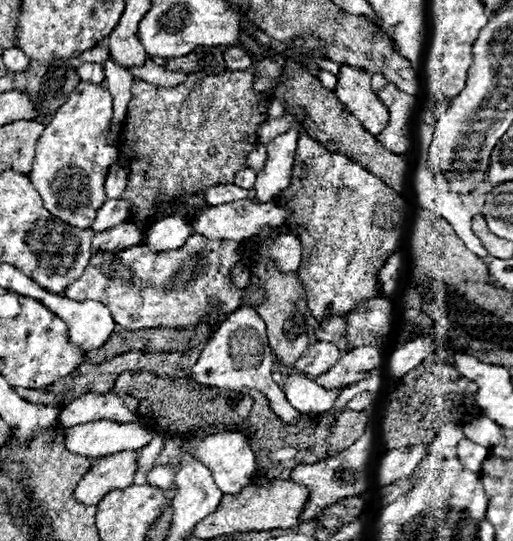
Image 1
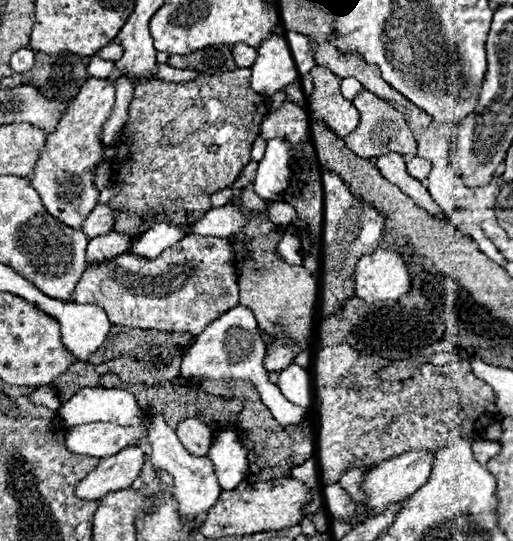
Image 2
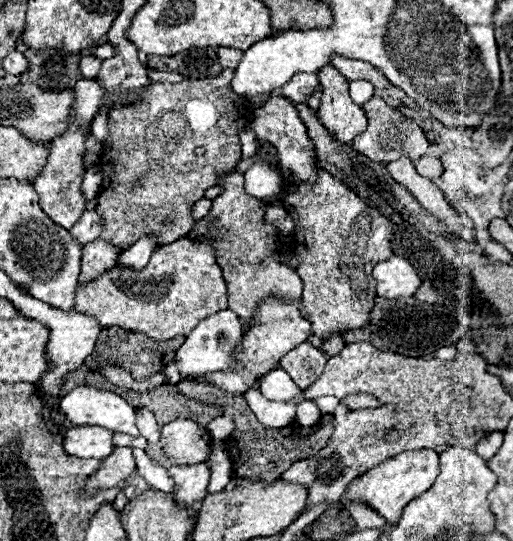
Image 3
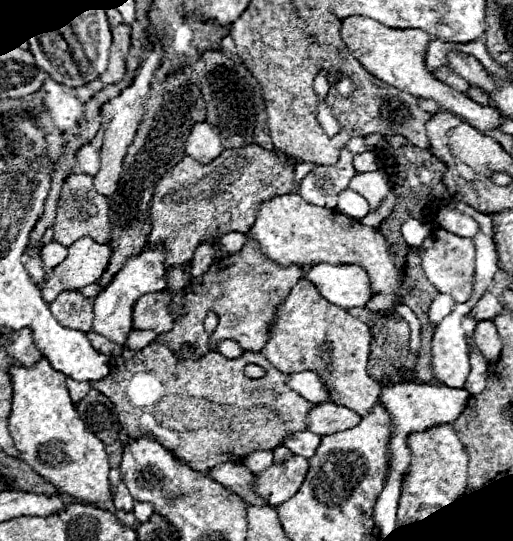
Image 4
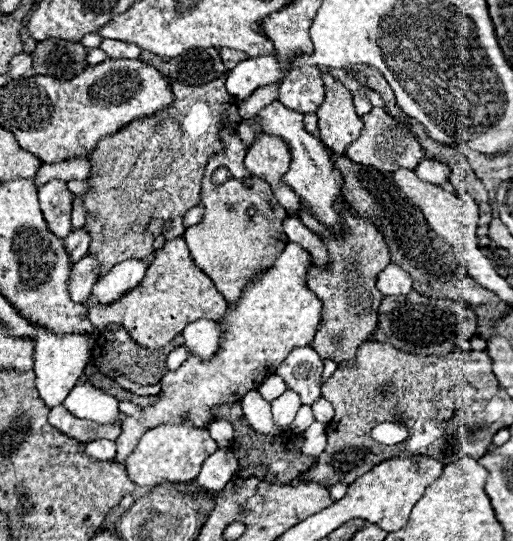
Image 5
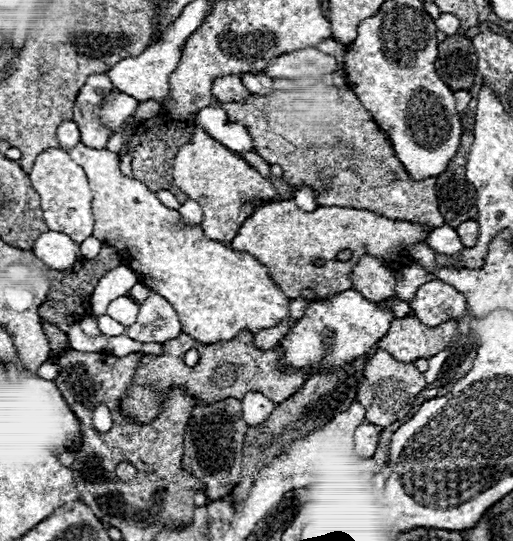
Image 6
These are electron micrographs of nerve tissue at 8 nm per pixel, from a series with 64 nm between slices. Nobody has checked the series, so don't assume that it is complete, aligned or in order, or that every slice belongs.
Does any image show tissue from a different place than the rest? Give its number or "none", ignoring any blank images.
none

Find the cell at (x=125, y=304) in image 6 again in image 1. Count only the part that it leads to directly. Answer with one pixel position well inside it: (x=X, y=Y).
(x=239, y=357)

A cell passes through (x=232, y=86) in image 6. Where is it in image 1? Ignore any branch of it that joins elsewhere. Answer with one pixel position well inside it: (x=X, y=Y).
(x=125, y=236)

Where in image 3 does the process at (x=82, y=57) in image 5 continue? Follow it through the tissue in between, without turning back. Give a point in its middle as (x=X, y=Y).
(x=53, y=69)

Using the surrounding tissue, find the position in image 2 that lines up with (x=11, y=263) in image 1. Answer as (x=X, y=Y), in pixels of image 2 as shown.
(x=9, y=263)

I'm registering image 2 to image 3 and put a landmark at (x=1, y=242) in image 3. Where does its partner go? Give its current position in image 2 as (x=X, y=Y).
(x=3, y=242)

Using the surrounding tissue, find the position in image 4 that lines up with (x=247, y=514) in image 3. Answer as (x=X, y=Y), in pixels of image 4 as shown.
(x=479, y=171)

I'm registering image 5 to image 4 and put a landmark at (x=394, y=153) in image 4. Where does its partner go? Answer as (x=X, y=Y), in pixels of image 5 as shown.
(x=301, y=446)

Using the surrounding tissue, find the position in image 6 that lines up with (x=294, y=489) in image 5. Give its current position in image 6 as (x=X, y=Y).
(x=41, y=323)

